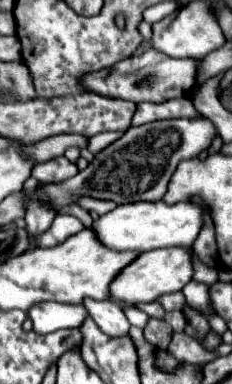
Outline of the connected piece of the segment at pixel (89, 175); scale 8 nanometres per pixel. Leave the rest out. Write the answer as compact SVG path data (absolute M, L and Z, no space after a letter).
M166 119L138 127L130 127L120 139L102 149L86 169L62 183L44 185L38 193L28 193L28 199L40 197L54 209L76 203L76 197L88 195L94 199L110 199L118 205L136 201L158 201L166 193L166 185L182 159L196 157L206 149L216 135L216 127L208 119Z

